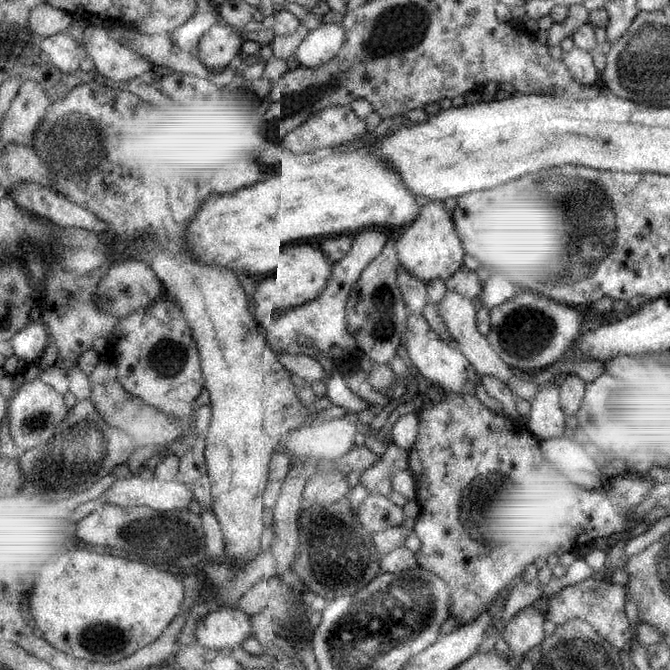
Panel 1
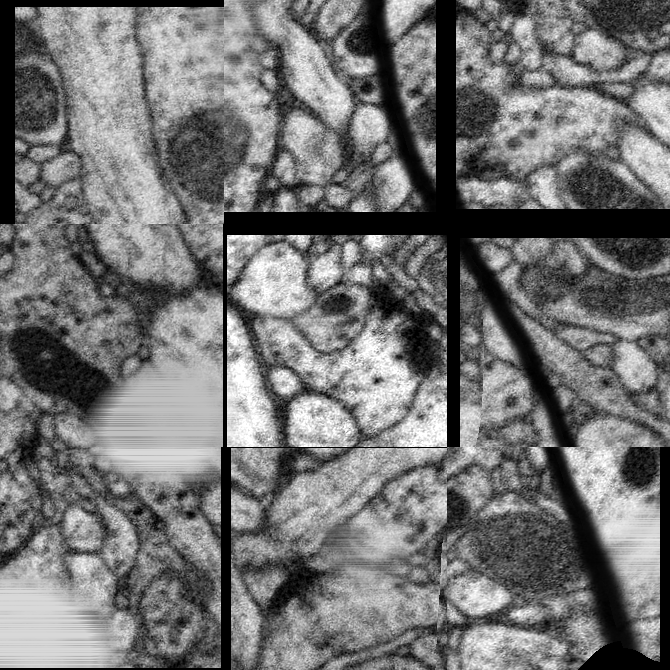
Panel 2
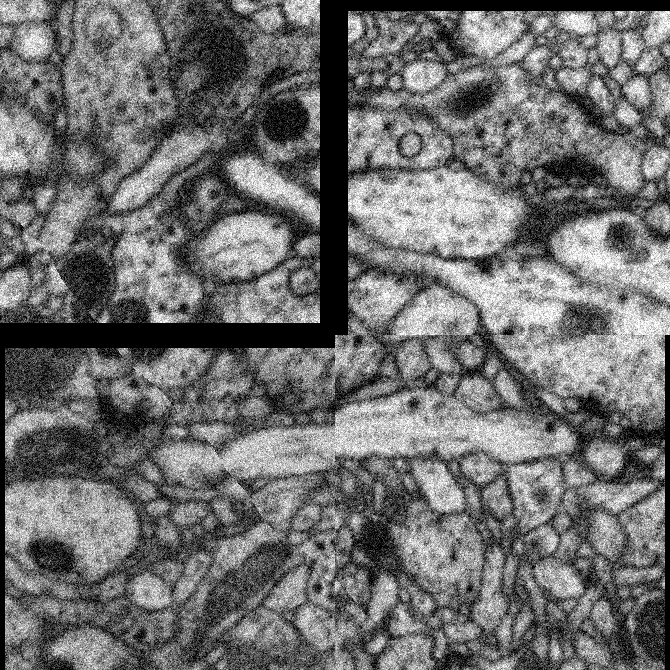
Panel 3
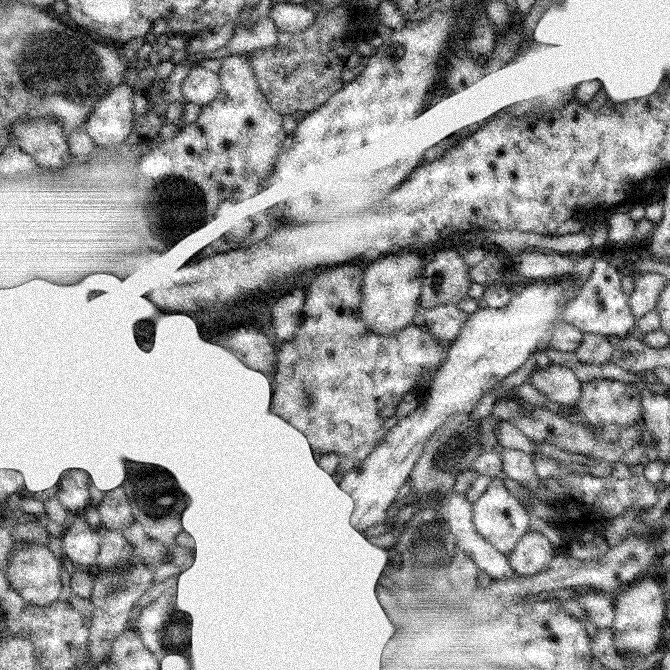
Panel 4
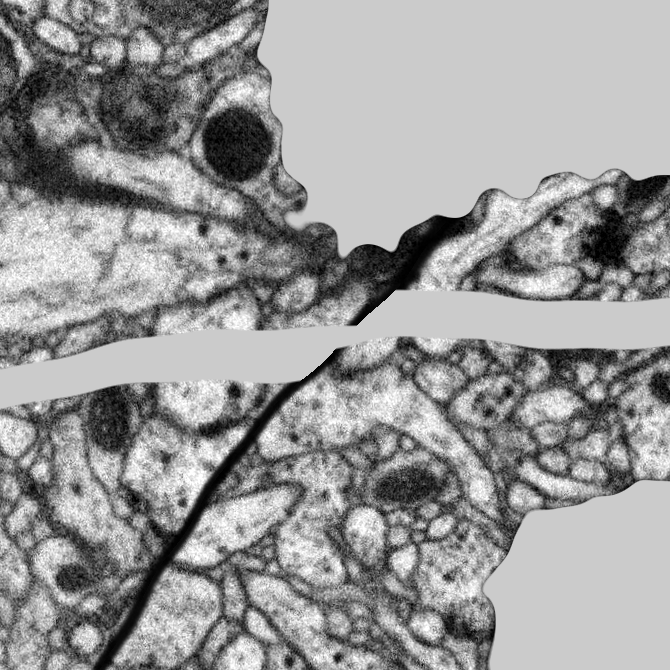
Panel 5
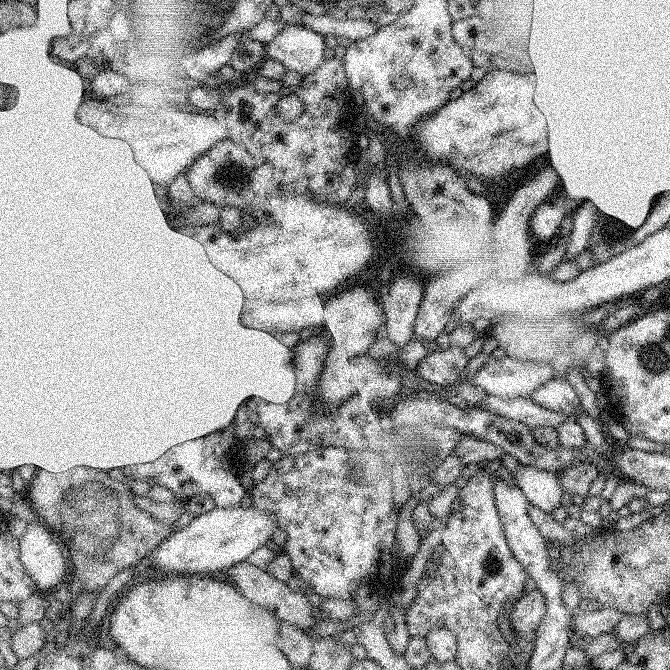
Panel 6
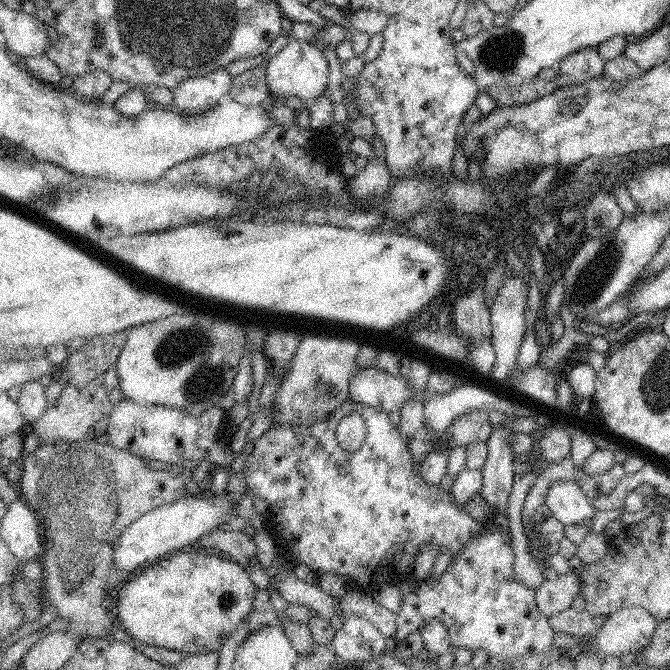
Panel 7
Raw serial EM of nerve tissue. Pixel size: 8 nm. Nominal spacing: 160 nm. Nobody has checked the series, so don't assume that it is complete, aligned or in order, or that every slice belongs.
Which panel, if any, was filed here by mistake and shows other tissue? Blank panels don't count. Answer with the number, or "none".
none

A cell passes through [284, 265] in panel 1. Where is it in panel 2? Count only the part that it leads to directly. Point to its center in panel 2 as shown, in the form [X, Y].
[320, 430]

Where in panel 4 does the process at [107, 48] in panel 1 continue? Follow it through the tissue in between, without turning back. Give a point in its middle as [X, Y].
[14, 163]

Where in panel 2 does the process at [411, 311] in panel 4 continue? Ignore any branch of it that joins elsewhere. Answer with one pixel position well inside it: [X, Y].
[274, 281]

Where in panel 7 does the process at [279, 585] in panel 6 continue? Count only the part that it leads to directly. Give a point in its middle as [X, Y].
[242, 548]

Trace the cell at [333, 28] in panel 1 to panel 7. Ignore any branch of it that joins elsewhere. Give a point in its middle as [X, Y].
[301, 69]

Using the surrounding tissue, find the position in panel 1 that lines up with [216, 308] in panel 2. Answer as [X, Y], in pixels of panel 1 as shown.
[403, 202]

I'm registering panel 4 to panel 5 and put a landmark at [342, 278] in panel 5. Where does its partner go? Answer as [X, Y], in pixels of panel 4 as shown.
[316, 303]

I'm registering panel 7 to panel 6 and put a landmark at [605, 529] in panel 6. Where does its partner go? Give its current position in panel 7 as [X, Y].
[622, 523]

